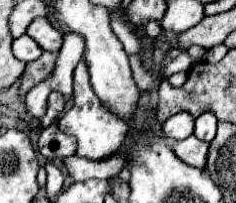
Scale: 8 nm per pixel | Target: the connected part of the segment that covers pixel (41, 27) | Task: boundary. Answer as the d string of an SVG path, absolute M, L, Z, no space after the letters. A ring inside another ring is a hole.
M36 18L32 20L32 24L28 26L26 34L30 38L34 38L42 50L48 52L58 52L62 46L62 32L56 30L56 26L52 26L52 22L48 18Z

